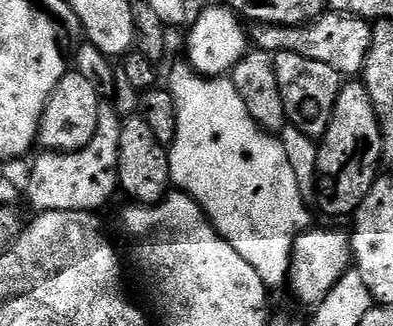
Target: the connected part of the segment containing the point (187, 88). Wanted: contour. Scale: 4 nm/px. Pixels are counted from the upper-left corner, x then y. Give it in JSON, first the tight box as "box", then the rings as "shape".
{"box":[171,64,311,288],"shape":[[[182,64],[173,70],[171,93],[177,109],[172,185],[201,205],[217,235],[259,272],[266,288],[284,287],[295,240],[310,229],[311,222],[307,199],[299,190],[280,137],[262,130],[247,112],[232,77],[206,78]]]}

